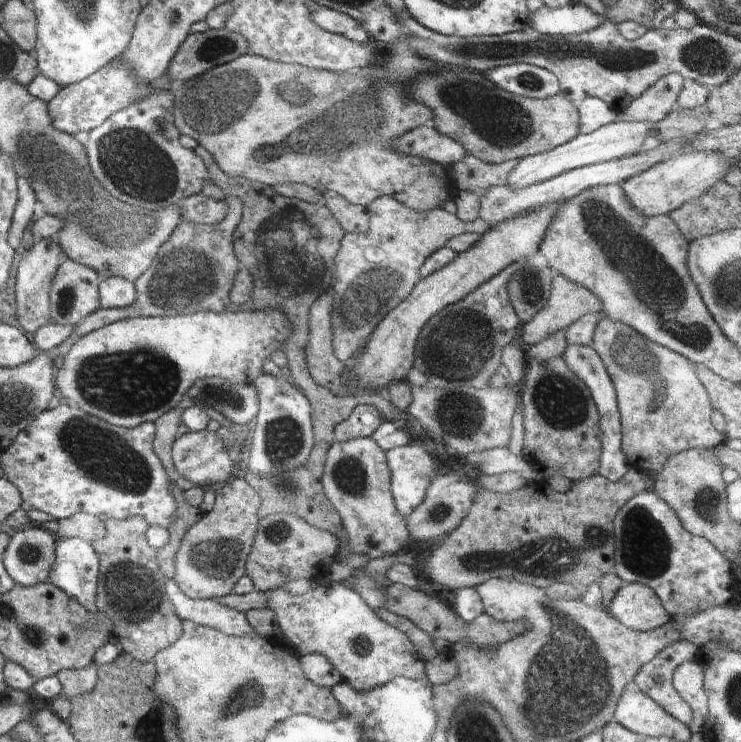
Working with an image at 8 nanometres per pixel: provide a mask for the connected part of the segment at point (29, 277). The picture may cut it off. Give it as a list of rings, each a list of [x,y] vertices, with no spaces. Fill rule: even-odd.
[[[37,240],[34,245],[25,251],[20,258],[16,275],[16,302],[15,313],[20,326],[26,330],[28,336],[34,336],[38,328],[52,322],[49,301],[49,288],[52,286],[52,279],[56,274],[58,265],[65,258],[61,247],[56,240]]]

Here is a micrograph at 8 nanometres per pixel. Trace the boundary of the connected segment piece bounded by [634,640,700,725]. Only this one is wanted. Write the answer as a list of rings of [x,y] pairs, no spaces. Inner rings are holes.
[[[678,641],[661,650],[649,663],[643,664],[641,670],[636,672],[634,682],[638,688],[649,696],[658,706],[661,706],[670,716],[673,716],[681,723],[689,725],[693,719],[693,712],[690,705],[680,696],[673,685],[674,671],[684,662],[694,660],[700,648],[690,641]]]

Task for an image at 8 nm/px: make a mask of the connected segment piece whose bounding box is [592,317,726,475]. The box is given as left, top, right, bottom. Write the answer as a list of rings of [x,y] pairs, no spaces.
[[[608,317],[598,320],[592,348],[606,364],[617,392],[621,447],[630,468],[657,475],[672,455],[724,443],[725,436],[711,423],[714,408],[708,391],[698,378],[694,364],[685,356]]]

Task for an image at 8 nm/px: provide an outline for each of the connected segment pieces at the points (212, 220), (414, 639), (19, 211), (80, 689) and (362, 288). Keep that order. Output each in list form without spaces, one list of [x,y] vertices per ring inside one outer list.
[[[190,195],[178,203],[181,220],[194,224],[218,224],[228,214],[224,201],[217,201],[210,197]]]
[[[386,608],[374,609],[374,612],[384,622],[391,624],[394,628],[402,632],[402,634],[405,634],[425,661],[429,661],[431,658],[440,654],[437,648],[434,647],[434,640],[432,640],[421,628],[418,628],[411,620],[398,616]]]
[[[17,177],[17,203],[11,222],[11,227],[8,233],[8,244],[16,250],[22,244],[22,236],[26,232],[26,226],[32,220],[32,212],[34,210],[34,192],[29,181],[22,177]]]
[[[93,662],[83,669],[60,669],[57,672],[61,682],[61,694],[71,699],[91,693],[97,683],[98,666]]]
[[[378,197],[365,209],[369,216],[369,231],[345,233],[333,258],[333,351],[341,361],[366,348],[377,324],[412,292],[422,278],[421,266],[433,252],[446,247],[455,236],[466,233],[483,235],[489,230],[483,218],[463,221],[457,213],[448,213],[442,207],[415,211],[392,197]]]

